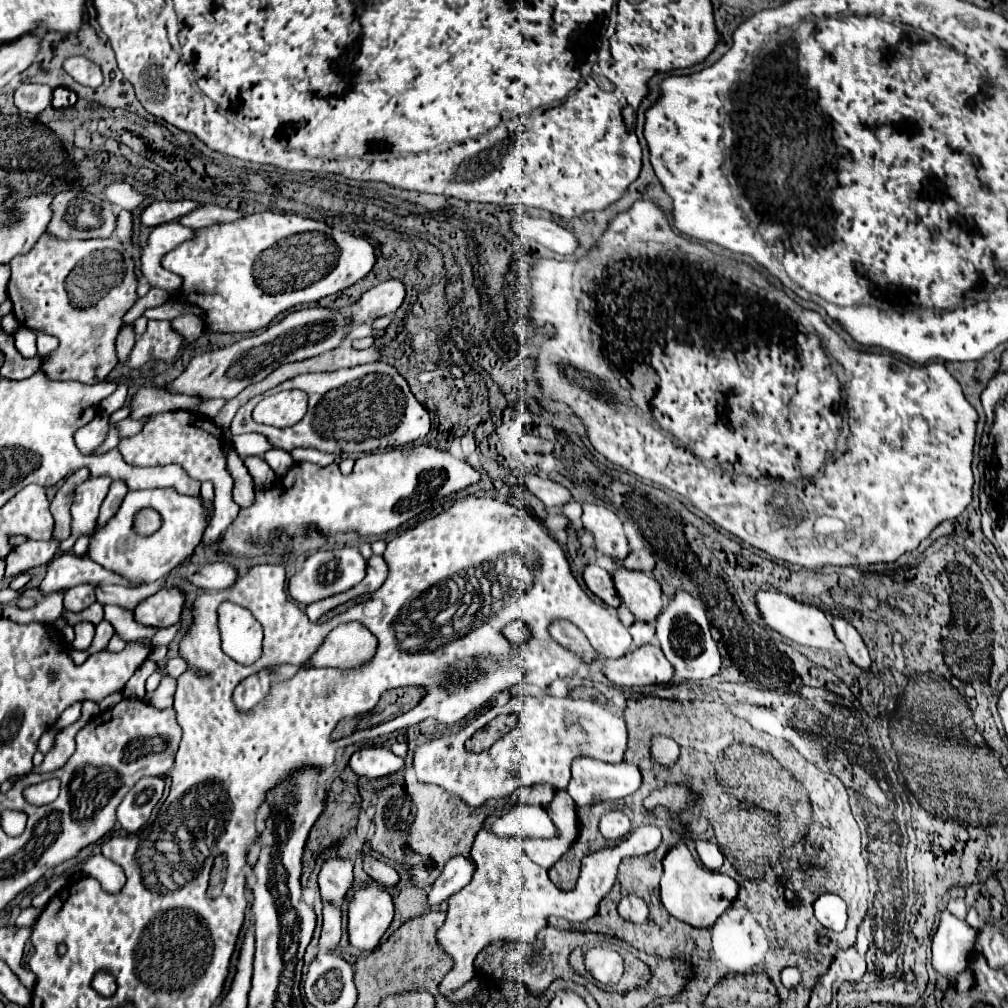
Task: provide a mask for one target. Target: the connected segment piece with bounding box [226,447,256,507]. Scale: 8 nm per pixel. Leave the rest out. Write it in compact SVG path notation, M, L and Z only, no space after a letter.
M226 447L226 453L228 453L228 471L234 477L234 501L242 507L248 507L256 499L254 481L248 473L244 461L234 453L234 449Z

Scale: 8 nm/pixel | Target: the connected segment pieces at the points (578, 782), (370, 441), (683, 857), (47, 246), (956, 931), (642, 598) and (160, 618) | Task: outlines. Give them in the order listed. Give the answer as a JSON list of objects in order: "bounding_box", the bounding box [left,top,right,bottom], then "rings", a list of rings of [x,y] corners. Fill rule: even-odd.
[{"bounding_box":[568,757,640,805],"rings":[[[576,757],[572,761],[572,779],[568,785],[568,793],[574,797],[576,805],[590,805],[594,801],[614,801],[620,797],[626,797],[634,793],[640,787],[640,771],[634,765],[628,763],[606,763],[606,761],[594,761],[594,757]]]},{"bounding_box":[230,363,430,453],"rings":[[[366,363],[332,373],[304,373],[280,383],[278,387],[250,399],[242,405],[230,425],[232,435],[262,433],[268,441],[284,451],[298,447],[312,447],[326,453],[366,453],[388,447],[402,447],[422,439],[430,429],[430,415],[426,407],[414,397],[406,379],[388,363]],[[302,389],[308,393],[308,413],[292,427],[278,429],[252,421],[250,413],[264,397],[284,391]]]},{"bounding_box":[660,832,740,929],"rings":[[[681,832],[678,845],[674,849],[670,849],[668,855],[664,857],[664,875],[662,875],[662,883],[660,883],[662,903],[668,909],[668,913],[674,915],[678,921],[704,929],[704,927],[714,925],[716,919],[738,899],[740,885],[738,885],[738,881],[734,881],[728,875],[708,871],[702,865],[698,865],[692,859],[692,853],[686,846],[687,836],[687,832]]]},{"bounding_box":[8,233,138,385],"rings":[[[44,233],[40,237],[40,241],[36,241],[36,245],[30,249],[28,255],[20,255],[20,257],[14,257],[10,261],[10,267],[12,267],[12,277],[8,281],[8,297],[14,305],[14,315],[18,319],[18,323],[22,327],[30,327],[30,329],[36,329],[36,331],[42,331],[46,335],[54,335],[60,339],[60,347],[56,351],[52,351],[48,357],[46,357],[46,363],[42,367],[42,371],[50,377],[50,379],[72,379],[72,381],[80,381],[80,383],[88,383],[88,385],[94,385],[94,383],[100,383],[108,377],[108,373],[118,365],[118,357],[116,357],[116,347],[114,347],[114,341],[116,341],[116,335],[122,327],[122,317],[128,313],[130,307],[134,307],[134,303],[138,301],[138,295],[136,295],[136,289],[138,289],[138,281],[136,281],[136,273],[134,273],[134,261],[132,261],[132,255],[130,251],[120,243],[118,237],[108,237],[108,239],[86,239],[86,241],[60,241],[58,237],[52,237],[50,233]]]},{"bounding_box":[932,911,976,983],"rings":[[[942,911],[940,925],[932,941],[932,965],[934,969],[954,983],[954,977],[968,965],[974,955],[976,929],[968,921]]]},{"bounding_box":[612,567,662,621],"rings":[[[618,567],[612,573],[616,591],[636,619],[654,621],[662,609],[662,591],[654,577],[644,571]]]},{"bounding_box":[134,587,186,627],"rings":[[[162,587],[158,593],[142,599],[134,607],[134,619],[144,625],[168,627],[180,621],[186,605],[186,595],[180,587]]]}]

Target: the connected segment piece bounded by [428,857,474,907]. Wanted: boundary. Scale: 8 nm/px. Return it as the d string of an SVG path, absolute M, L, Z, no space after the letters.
M454 857L452 861L446 863L442 875L434 881L432 889L428 891L428 905L440 905L444 903L452 893L460 891L464 885L468 885L468 881L472 879L472 863L464 857Z

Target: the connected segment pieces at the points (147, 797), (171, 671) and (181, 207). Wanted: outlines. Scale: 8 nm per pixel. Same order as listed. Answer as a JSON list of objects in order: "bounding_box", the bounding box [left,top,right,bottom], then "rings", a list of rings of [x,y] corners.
[{"bounding_box":[118,779,164,833],"rings":[[[140,779],[124,797],[118,807],[118,821],[124,831],[136,833],[148,819],[156,803],[160,801],[164,783],[160,779]]]},{"bounding_box":[164,657,190,679],"rings":[[[174,657],[174,659],[170,659],[170,661],[164,663],[164,673],[170,675],[170,677],[174,677],[174,679],[178,679],[178,677],[180,677],[182,673],[186,673],[188,669],[190,669],[190,665],[188,665],[188,661],[182,659],[182,657]]]},{"bounding_box":[142,201,202,227],"rings":[[[156,201],[150,203],[142,213],[142,225],[156,227],[170,221],[180,221],[180,217],[202,207],[198,201]]]}]

